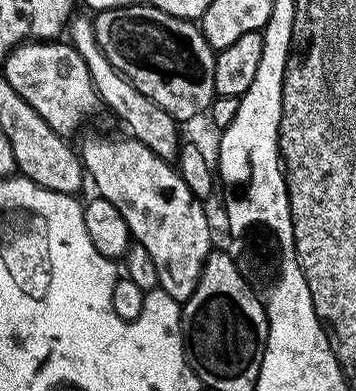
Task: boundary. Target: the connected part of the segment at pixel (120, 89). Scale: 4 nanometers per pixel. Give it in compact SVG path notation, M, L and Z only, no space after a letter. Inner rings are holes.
M73 16L72 20L68 22L66 37L86 63L87 70L90 71L90 79L96 88L99 104L103 108L105 105L128 128L125 130L135 141L141 141L146 147L150 147L150 151L154 151L154 155L158 155L164 161L175 162L182 144L181 126L169 113L162 111L162 107L158 107L158 103L154 103L154 99L146 99L146 95L142 95L142 91L138 91L138 87L134 87L134 83L130 83L116 70L114 63L110 63L110 59L106 59L102 47L98 47L92 17L80 16Z

